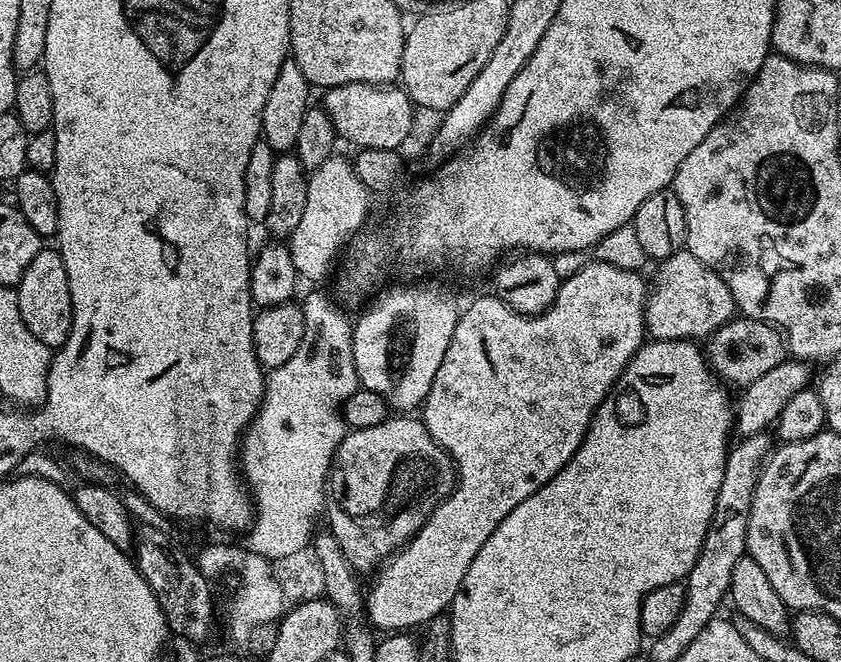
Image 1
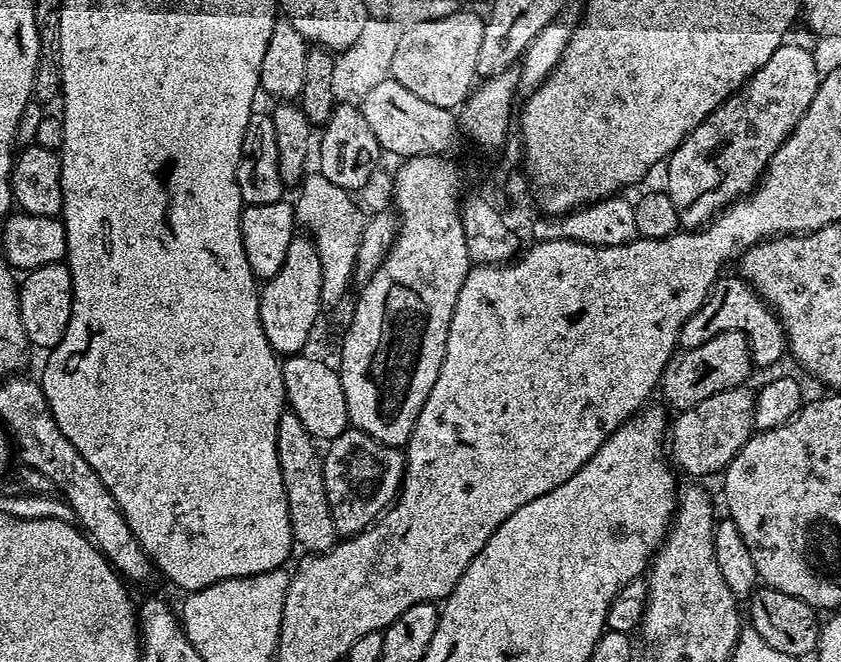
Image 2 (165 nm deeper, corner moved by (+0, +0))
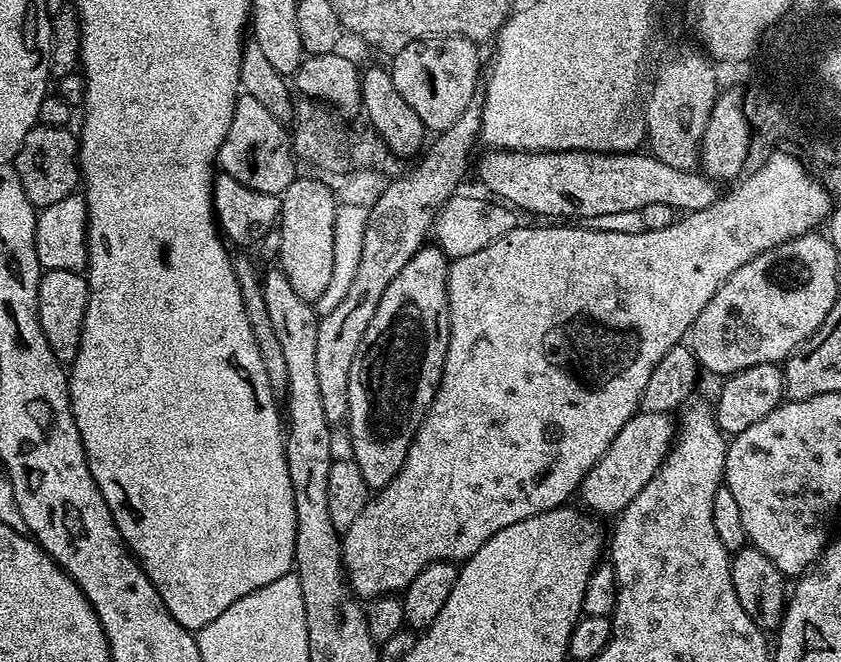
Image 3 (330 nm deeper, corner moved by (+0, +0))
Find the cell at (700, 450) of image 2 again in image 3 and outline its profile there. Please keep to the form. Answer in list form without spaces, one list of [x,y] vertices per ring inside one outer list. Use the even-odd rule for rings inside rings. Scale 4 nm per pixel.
[[[637,411],[636,415],[618,430],[618,438],[610,442],[610,450],[602,454],[602,458],[584,475],[584,480],[578,489],[578,500],[589,513],[601,512],[604,516],[615,517],[623,512],[625,506],[654,478],[654,474],[662,466],[662,462],[672,449],[678,428],[673,417],[667,412],[650,414]]]

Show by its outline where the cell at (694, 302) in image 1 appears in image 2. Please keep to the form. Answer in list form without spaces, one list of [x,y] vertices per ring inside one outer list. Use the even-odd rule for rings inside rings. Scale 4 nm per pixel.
[[[736,274],[727,276],[725,275],[717,280],[712,288],[712,293],[706,298],[704,305],[681,326],[679,347],[681,349],[697,348],[702,346],[702,342],[710,342],[710,338],[714,338],[723,332],[741,332],[748,340],[748,343],[752,345],[752,358],[757,369],[768,368],[771,364],[778,363],[783,356],[786,356],[788,347],[788,338],[784,335],[784,325],[780,323],[779,318],[776,317],[775,312],[766,303],[764,297],[759,296],[756,293],[756,289],[747,280]]]

